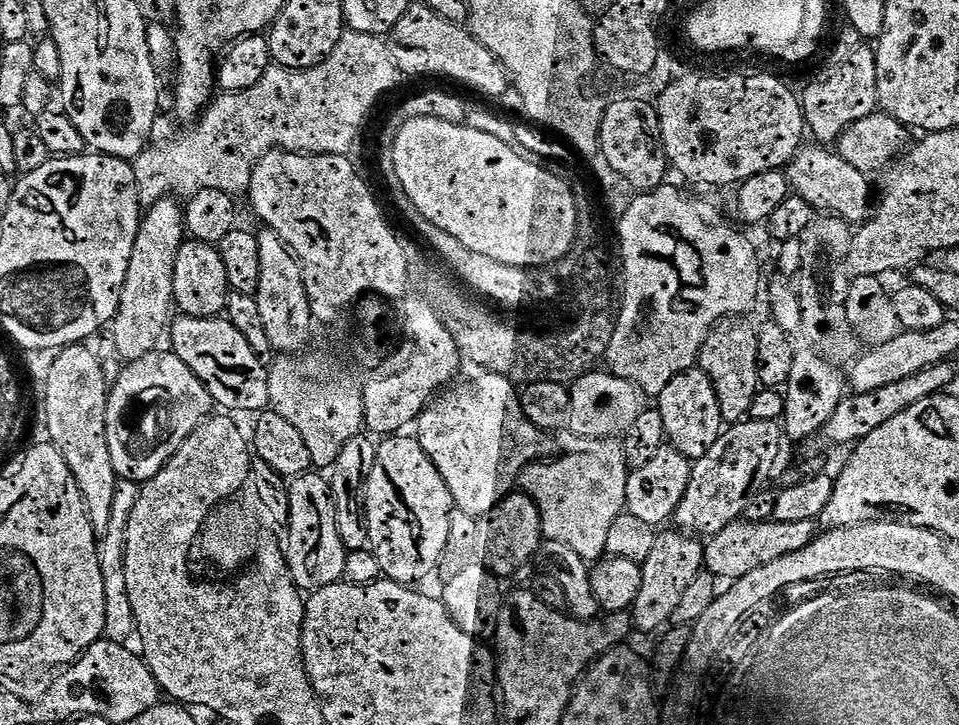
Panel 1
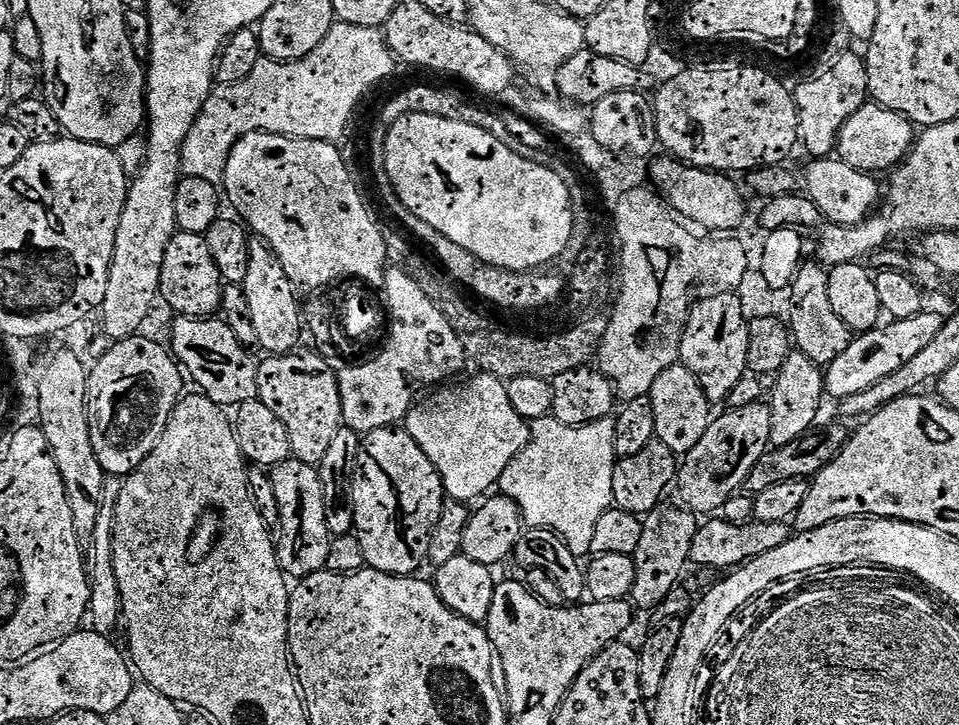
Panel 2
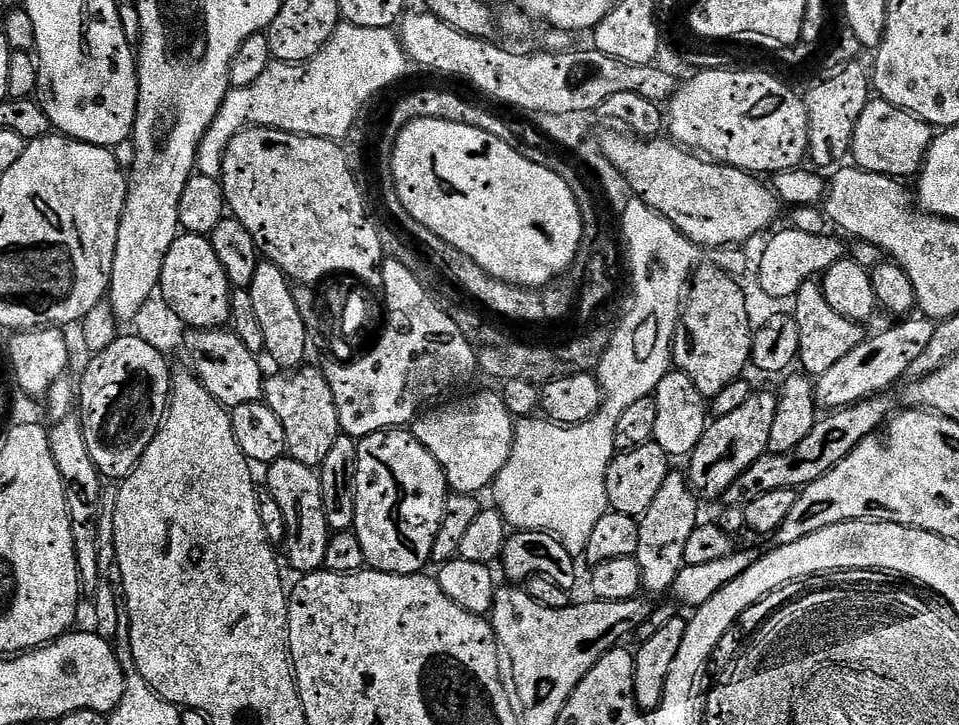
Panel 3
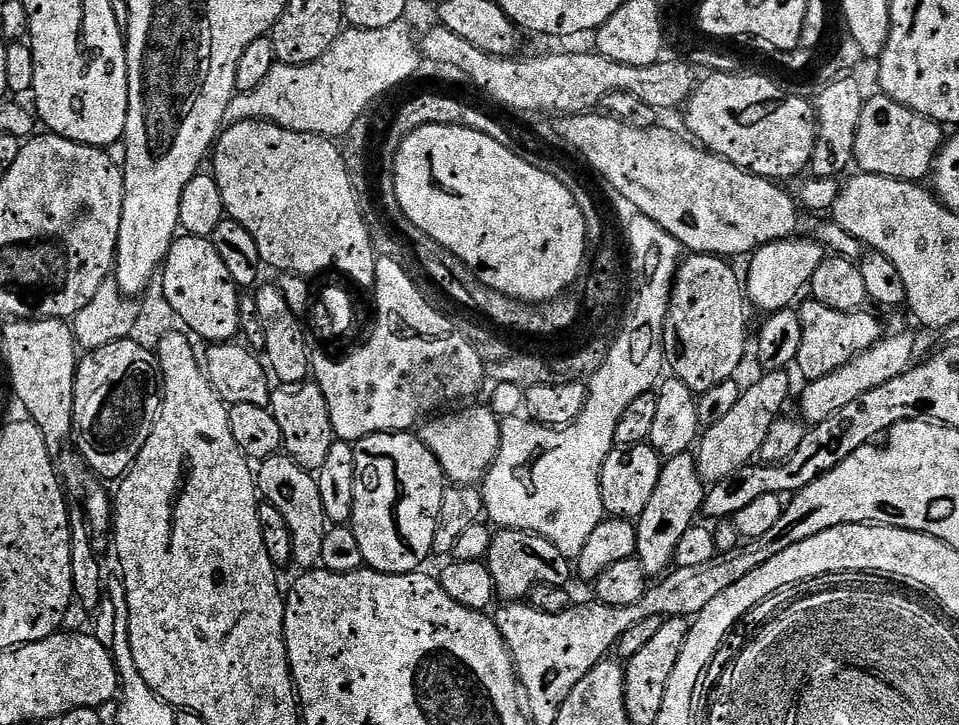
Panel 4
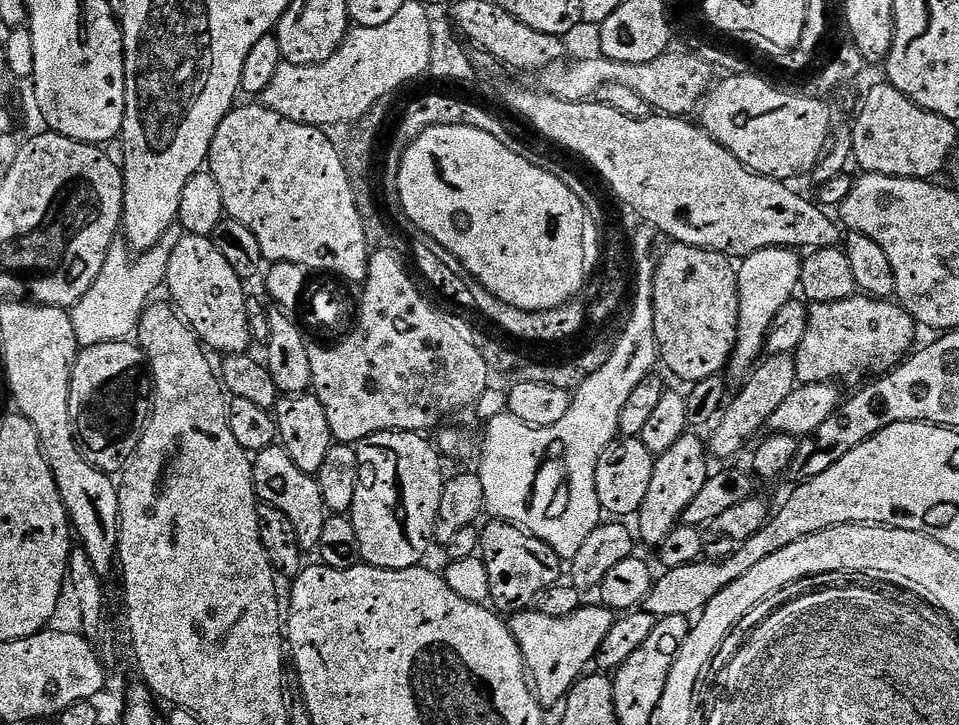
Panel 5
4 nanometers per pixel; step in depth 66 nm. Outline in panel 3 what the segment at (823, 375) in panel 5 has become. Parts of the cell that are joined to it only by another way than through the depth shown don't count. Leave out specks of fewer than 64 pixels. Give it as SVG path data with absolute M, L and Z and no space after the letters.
M809 282L804 284L795 294L797 308L796 321L798 322L798 338L800 339L800 355L798 364L807 375L815 378L826 374L834 362L846 358L854 346L858 346L866 338L866 332L863 332L861 325L857 321L846 318L834 310L824 297L824 289L819 283Z

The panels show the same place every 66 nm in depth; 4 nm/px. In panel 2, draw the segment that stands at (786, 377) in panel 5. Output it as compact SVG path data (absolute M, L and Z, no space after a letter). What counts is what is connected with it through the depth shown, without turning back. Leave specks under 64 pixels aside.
M767 403L751 404L745 408L733 408L725 411L725 416L717 415L709 424L706 434L702 434L702 442L694 446L683 457L678 468L678 475L674 481L675 487L680 487L683 507L693 514L716 514L720 507L735 494L739 488L743 489L748 482L748 476L758 466L758 462L770 448L770 407Z

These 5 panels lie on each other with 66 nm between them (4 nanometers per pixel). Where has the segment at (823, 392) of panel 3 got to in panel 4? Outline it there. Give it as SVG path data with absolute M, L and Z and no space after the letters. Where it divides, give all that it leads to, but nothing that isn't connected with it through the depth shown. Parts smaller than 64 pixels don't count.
M900 332L897 336L885 335L874 346L858 352L854 359L846 362L846 366L817 380L807 381L803 385L805 388L800 392L801 413L799 412L799 415L809 425L826 422L826 418L838 414L838 410L842 410L842 406L850 406L850 402L854 402L854 398L874 390L878 386L886 386L886 382L890 382L890 378L898 378L903 372L907 372L909 368L913 367L912 355L915 352L916 340L910 333Z

